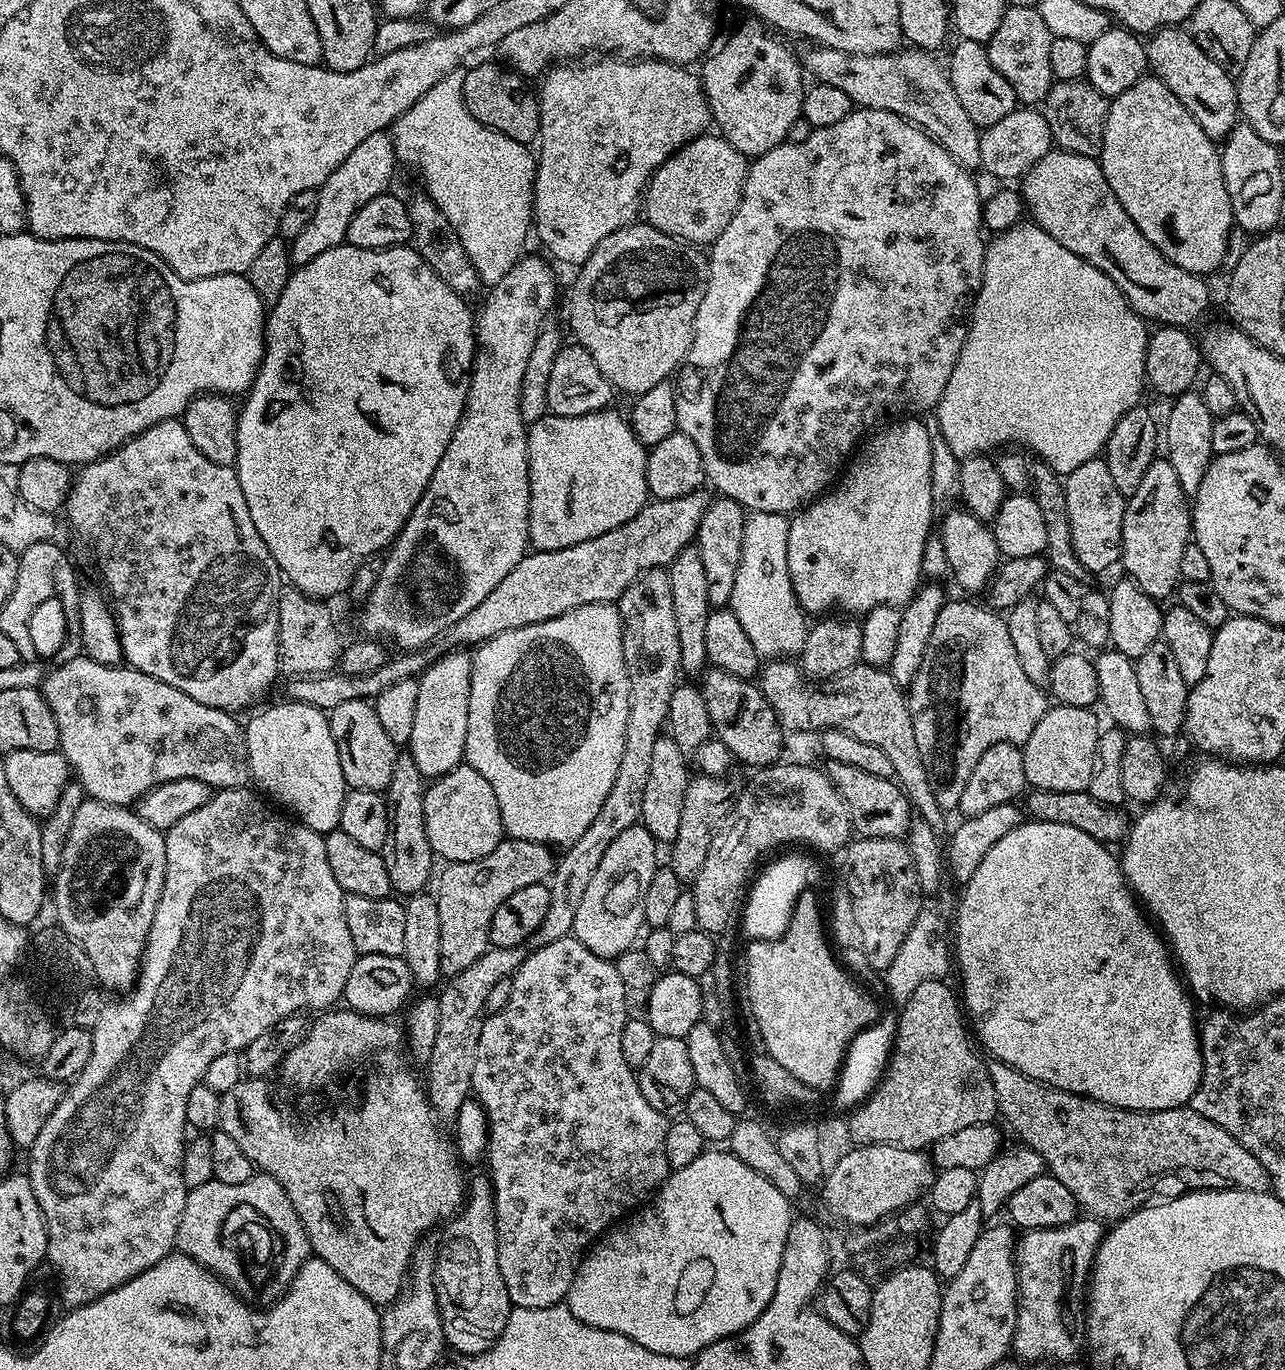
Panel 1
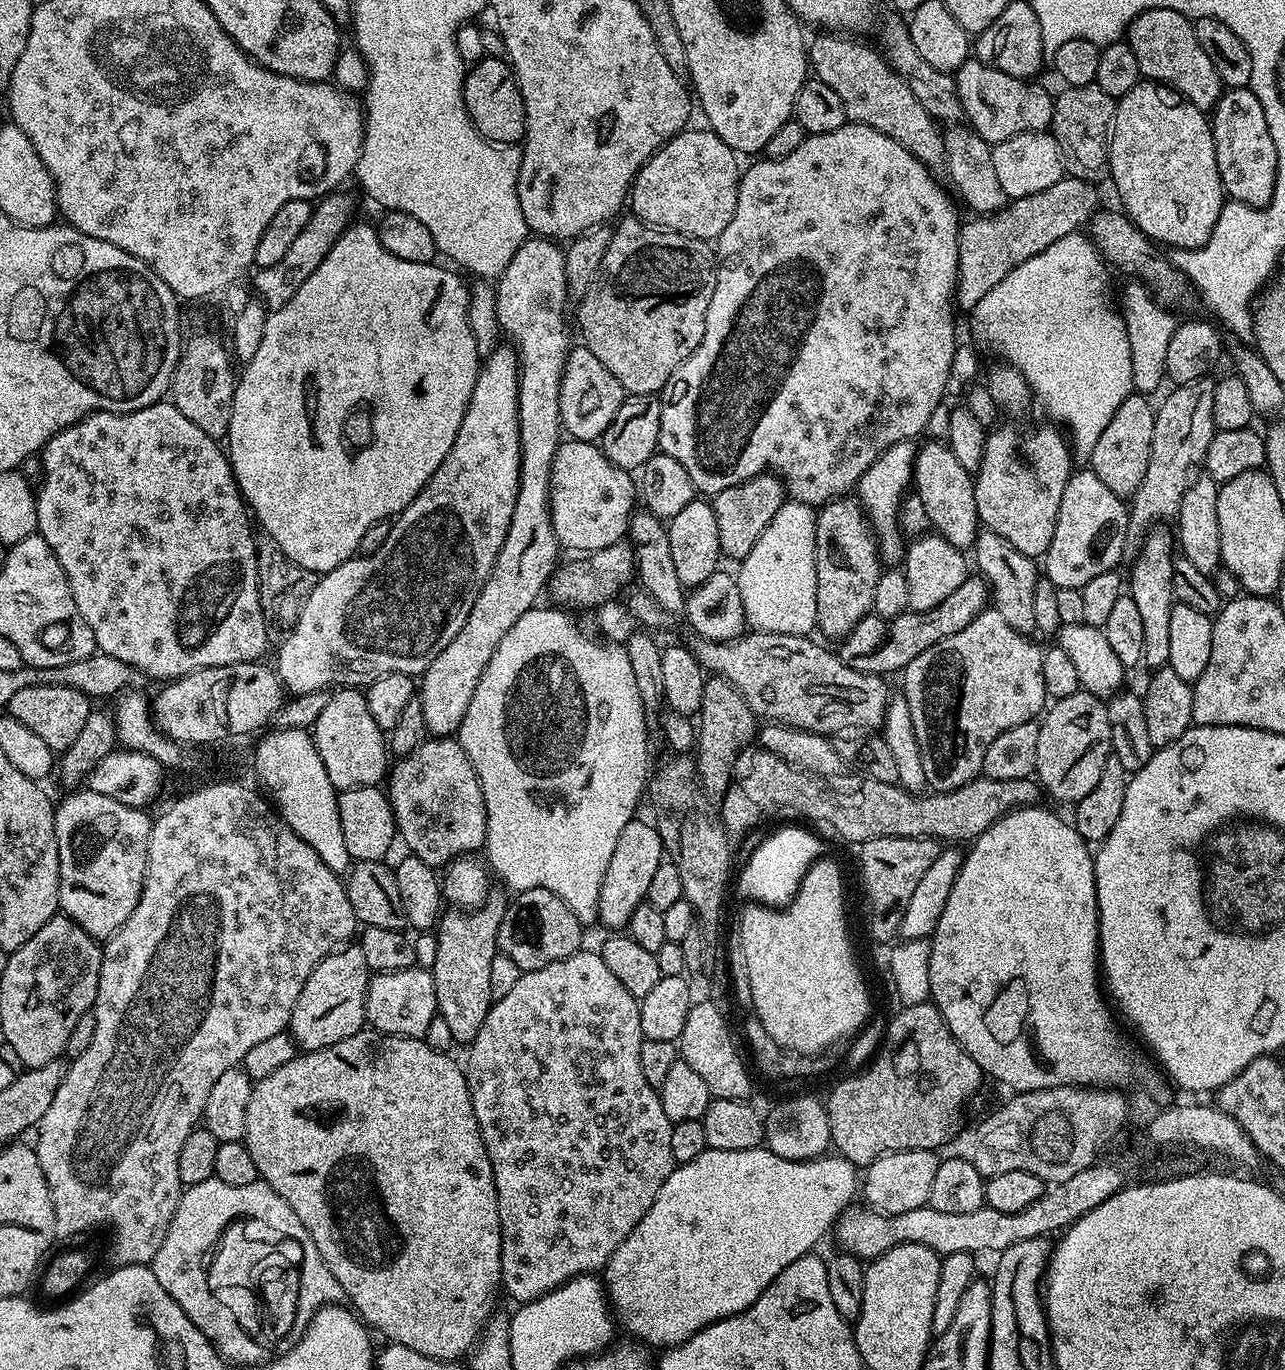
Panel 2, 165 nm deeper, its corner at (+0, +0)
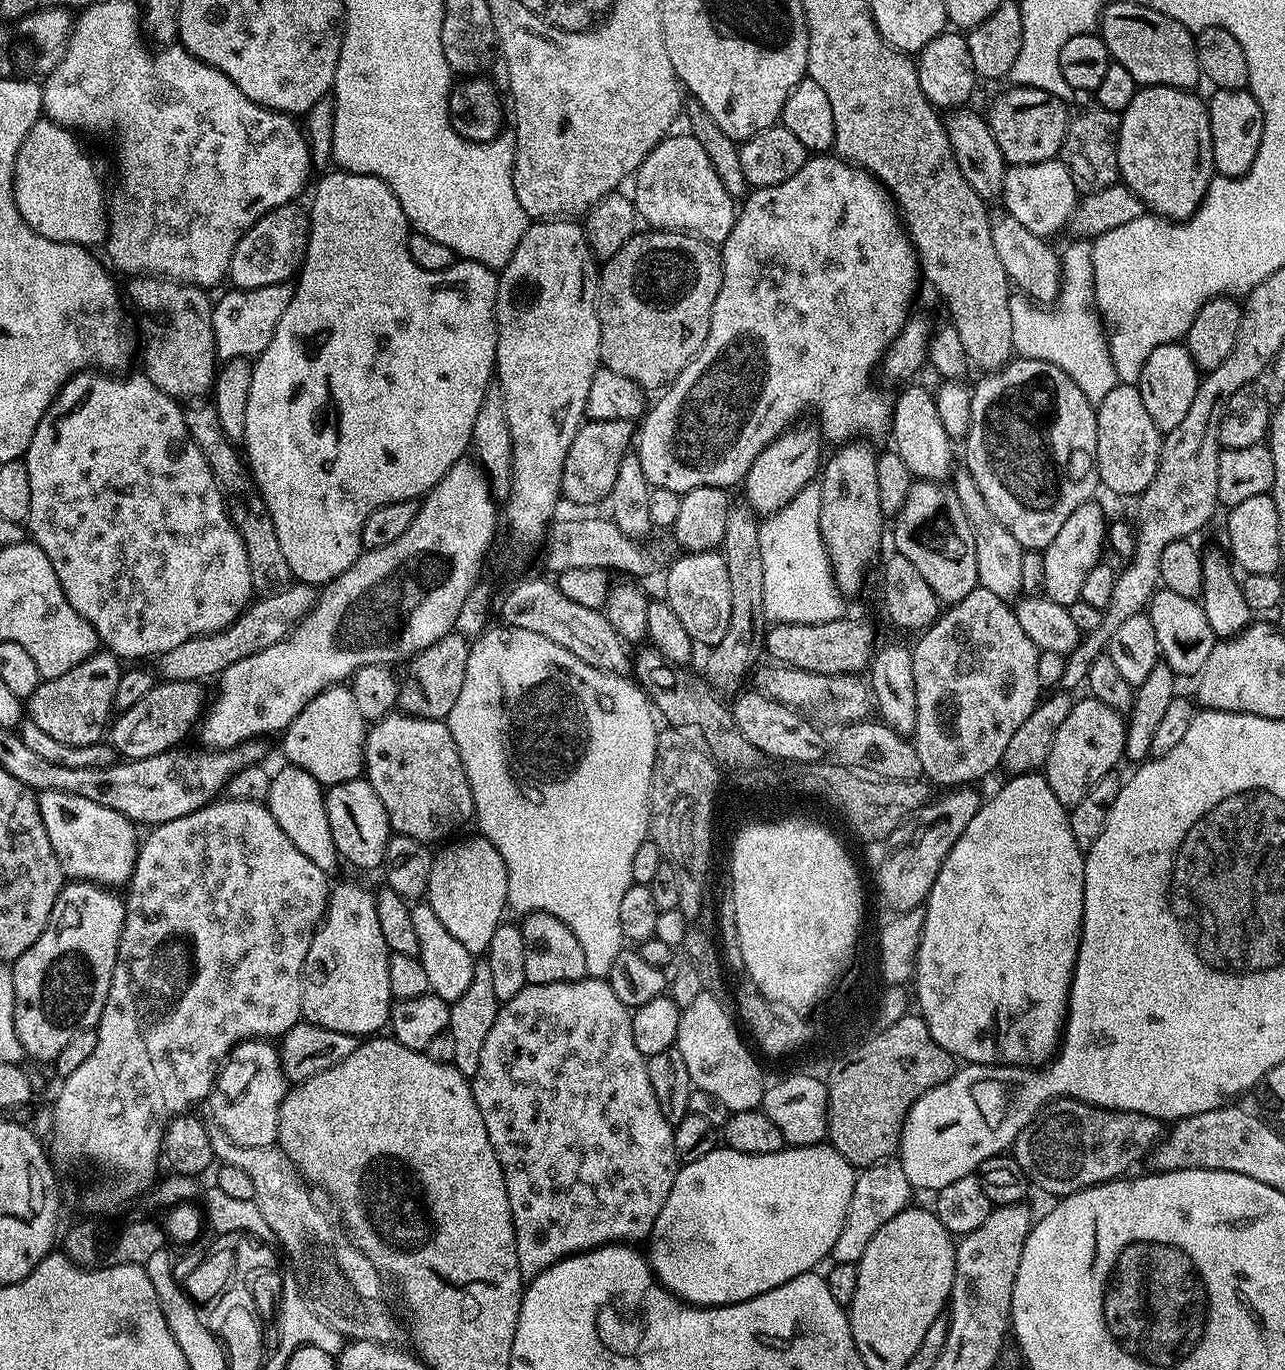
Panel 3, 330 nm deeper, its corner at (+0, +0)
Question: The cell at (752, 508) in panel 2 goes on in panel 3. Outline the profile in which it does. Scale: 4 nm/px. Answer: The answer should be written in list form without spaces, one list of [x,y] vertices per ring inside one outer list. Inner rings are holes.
[[[800,418],[789,424],[774,442],[765,446],[758,458],[754,458],[750,470],[744,476],[742,496],[749,507],[761,517],[770,516],[786,502],[790,502],[798,490],[813,483],[822,468],[820,444],[822,445],[822,433],[815,419]]]

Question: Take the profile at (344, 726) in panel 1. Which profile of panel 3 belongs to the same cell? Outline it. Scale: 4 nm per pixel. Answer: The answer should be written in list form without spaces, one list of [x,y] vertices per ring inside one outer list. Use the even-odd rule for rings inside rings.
[[[333,686],[325,692],[319,692],[312,701],[290,722],[290,726],[282,733],[284,739],[284,756],[289,765],[293,768],[306,770],[322,786],[331,786],[359,780],[364,776],[364,747],[368,737],[369,721],[362,718],[358,705],[354,703],[354,694],[351,687]]]

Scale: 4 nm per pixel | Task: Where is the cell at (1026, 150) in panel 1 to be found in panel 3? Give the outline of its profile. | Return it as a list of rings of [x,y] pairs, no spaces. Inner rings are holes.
[[[1057,158],[1046,162],[1014,164],[1004,169],[1003,211],[1018,218],[1026,230],[1035,236],[1052,238],[1055,232],[1069,227],[1072,212],[1078,203],[1078,185],[1072,171]]]

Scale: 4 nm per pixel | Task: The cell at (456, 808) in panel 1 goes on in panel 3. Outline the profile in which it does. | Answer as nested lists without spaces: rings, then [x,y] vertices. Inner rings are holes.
[[[393,710],[375,721],[368,729],[364,747],[364,776],[370,786],[374,786],[374,794],[382,798],[382,806],[386,806],[386,818],[397,836],[409,836],[432,846],[435,840],[444,842],[455,837],[455,832],[467,820],[473,819],[474,798],[470,794],[470,782],[462,766],[460,751],[445,721],[409,716],[399,710]]]

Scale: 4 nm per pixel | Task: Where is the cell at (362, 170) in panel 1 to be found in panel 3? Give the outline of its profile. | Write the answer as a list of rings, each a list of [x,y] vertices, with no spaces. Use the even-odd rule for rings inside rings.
[[[291,283],[265,288],[236,288],[226,293],[220,301],[217,299],[212,310],[217,357],[227,362],[248,360],[262,355],[274,338],[274,330],[278,330],[278,322],[282,322],[282,314],[286,314],[286,306],[290,306],[292,290]]]

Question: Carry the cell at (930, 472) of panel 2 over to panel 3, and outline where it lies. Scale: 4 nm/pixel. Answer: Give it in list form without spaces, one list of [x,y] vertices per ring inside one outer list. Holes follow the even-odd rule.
[[[917,382],[901,388],[904,389],[901,390],[900,397],[895,397],[892,406],[891,447],[902,458],[902,462],[906,462],[913,477],[919,480],[947,481],[954,471],[954,463],[952,464],[954,442],[946,434],[942,422],[938,419],[936,397]]]

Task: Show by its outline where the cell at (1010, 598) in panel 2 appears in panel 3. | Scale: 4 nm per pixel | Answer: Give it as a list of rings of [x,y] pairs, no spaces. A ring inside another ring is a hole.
[[[960,466],[953,471],[950,477],[950,486],[954,494],[958,494],[958,503],[962,506],[970,526],[974,530],[974,554],[978,558],[978,584],[979,587],[990,590],[990,594],[998,594],[998,598],[1011,601],[1021,595],[1022,558],[1024,547],[990,514],[990,506],[986,506],[986,498],[982,498],[982,490],[978,490],[978,482],[968,473],[967,467]]]

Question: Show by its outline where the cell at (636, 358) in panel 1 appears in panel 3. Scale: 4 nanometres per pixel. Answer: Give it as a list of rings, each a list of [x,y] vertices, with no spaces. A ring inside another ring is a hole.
[[[671,230],[637,231],[626,246],[618,250],[618,254],[603,261],[598,272],[596,313],[600,319],[603,367],[614,370],[614,374],[622,374],[622,378],[630,378],[630,382],[645,390],[667,389],[706,342],[714,298],[718,298],[718,290],[722,286],[723,269],[720,252],[698,236]]]

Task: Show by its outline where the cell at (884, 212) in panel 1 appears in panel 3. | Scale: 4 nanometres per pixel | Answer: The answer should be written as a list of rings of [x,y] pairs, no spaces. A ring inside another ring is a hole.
[[[835,154],[809,155],[802,168],[784,182],[778,182],[776,186],[752,188],[743,197],[734,226],[722,245],[720,262],[724,265],[722,286],[718,290],[718,298],[714,298],[714,310],[710,314],[710,330],[706,334],[706,342],[695,358],[684,367],[682,374],[678,374],[678,378],[659,393],[660,401],[653,408],[651,405],[639,421],[634,451],[642,462],[642,474],[646,474],[646,482],[653,488],[674,490],[681,494],[698,486],[731,489],[731,484],[739,485],[743,481],[754,458],[762,454],[765,446],[774,442],[789,424],[803,417],[807,408],[816,411],[814,416],[820,425],[823,439],[833,440],[833,445],[839,446],[857,438],[887,437],[892,426],[893,401],[887,400],[880,392],[871,392],[868,383],[872,376],[874,380],[874,373],[890,342],[894,342],[898,330],[902,330],[907,322],[910,315],[908,306],[916,292],[916,280],[921,279],[916,249],[908,239],[907,231],[898,215],[897,205],[888,189],[865,168],[857,168],[855,164],[849,164]]]

